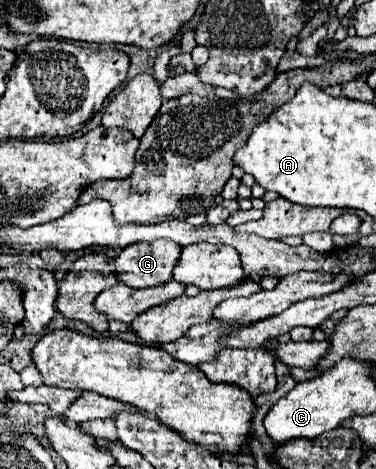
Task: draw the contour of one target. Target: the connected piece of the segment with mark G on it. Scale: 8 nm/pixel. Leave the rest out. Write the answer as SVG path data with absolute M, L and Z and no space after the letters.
M154 240L154 242L134 242L116 256L116 274L118 278L132 288L150 288L172 280L172 268L180 256L180 246L172 240Z

